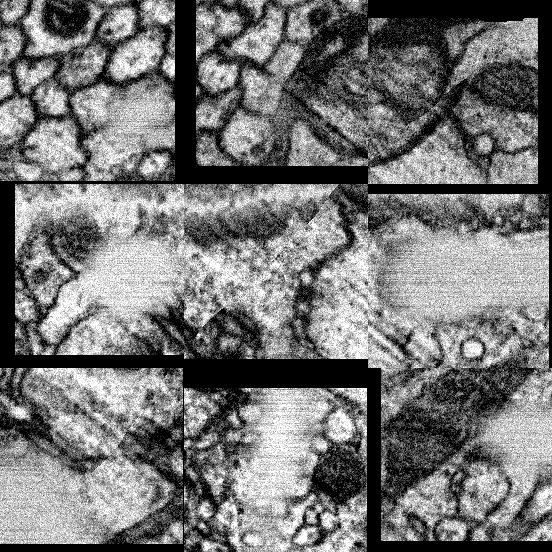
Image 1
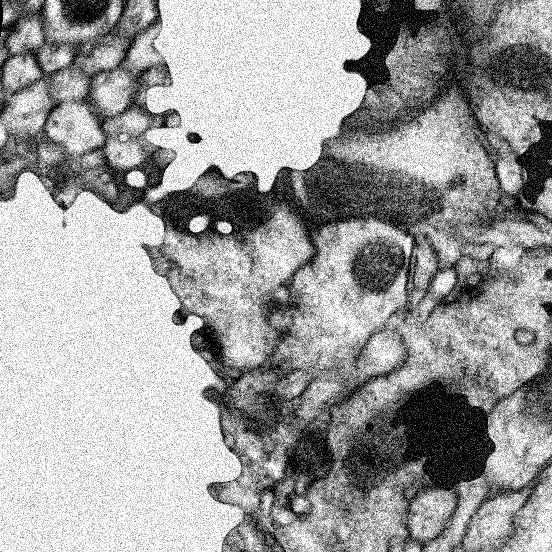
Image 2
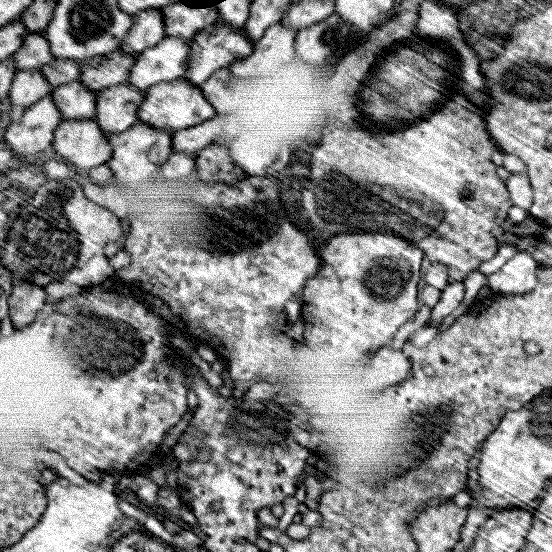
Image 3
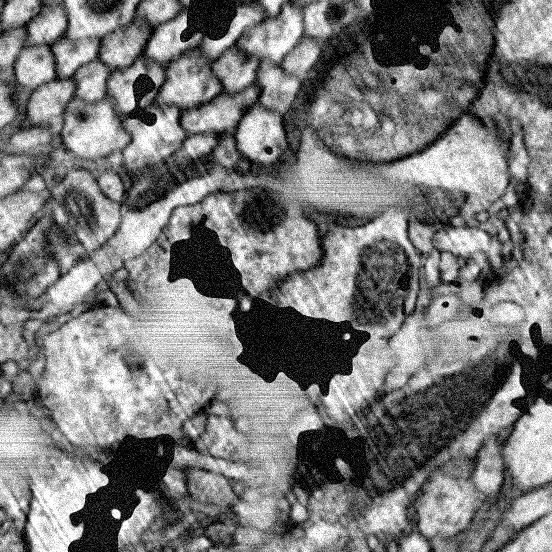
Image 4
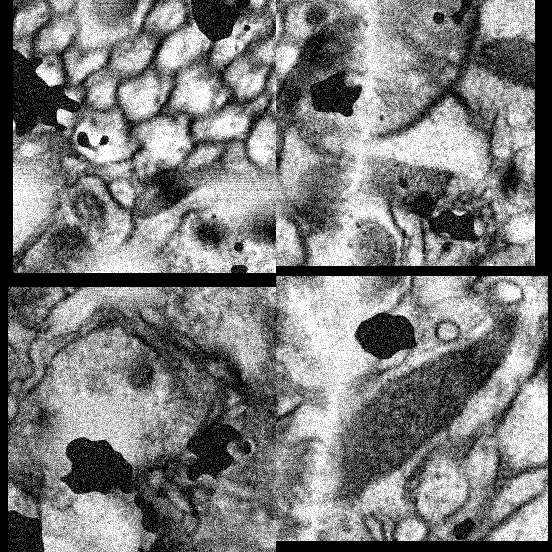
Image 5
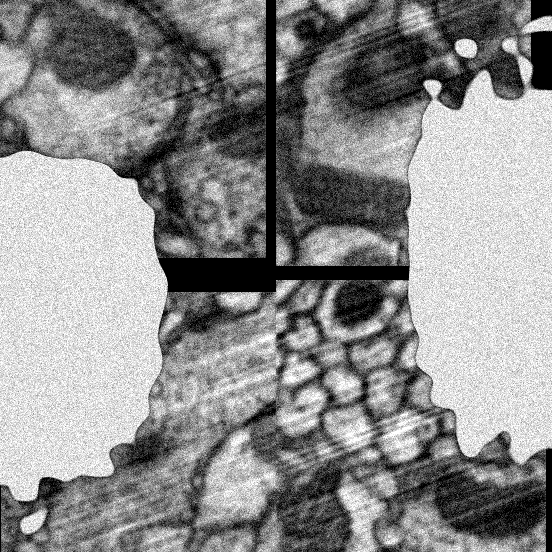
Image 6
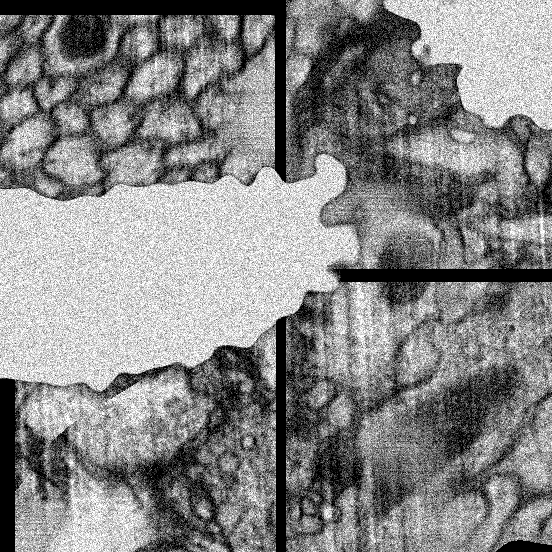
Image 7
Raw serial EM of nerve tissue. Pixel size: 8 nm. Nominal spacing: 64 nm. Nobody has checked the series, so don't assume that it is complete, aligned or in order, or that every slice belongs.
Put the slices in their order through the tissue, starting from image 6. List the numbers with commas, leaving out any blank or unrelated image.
6, 3, 2, 7, 1, 5, 4

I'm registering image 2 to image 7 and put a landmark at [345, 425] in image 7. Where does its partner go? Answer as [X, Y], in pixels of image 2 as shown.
[315, 417]

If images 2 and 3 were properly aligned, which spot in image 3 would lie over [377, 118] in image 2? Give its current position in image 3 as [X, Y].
[386, 130]

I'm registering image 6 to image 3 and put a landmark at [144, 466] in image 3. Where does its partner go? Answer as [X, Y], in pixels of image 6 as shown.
[133, 172]

